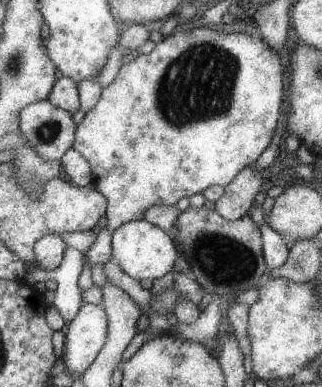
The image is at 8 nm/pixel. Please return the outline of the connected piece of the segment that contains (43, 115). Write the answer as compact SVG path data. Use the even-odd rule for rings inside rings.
M46 98L19 110L18 130L42 160L58 161L74 142L75 124L69 112L54 108Z

